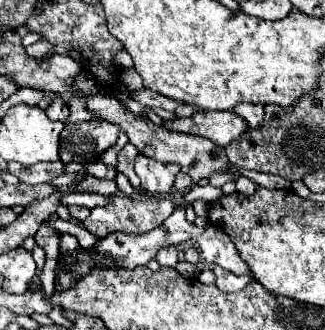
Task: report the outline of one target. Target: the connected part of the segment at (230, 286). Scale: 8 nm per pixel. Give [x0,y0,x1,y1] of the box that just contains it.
[213,265,251,293]

